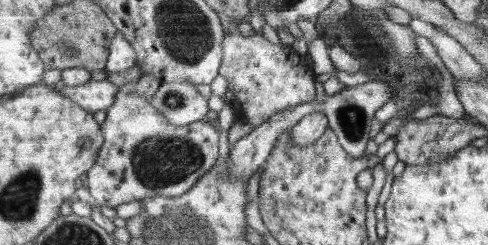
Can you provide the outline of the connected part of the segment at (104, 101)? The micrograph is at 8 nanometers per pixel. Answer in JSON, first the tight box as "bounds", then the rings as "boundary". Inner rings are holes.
{"bounds":[59,79,121,113],"boundary":[[[108,79],[89,80],[77,87],[59,84],[59,90],[72,99],[79,107],[95,113],[95,111],[109,111],[116,102],[121,87],[117,87]]]}

